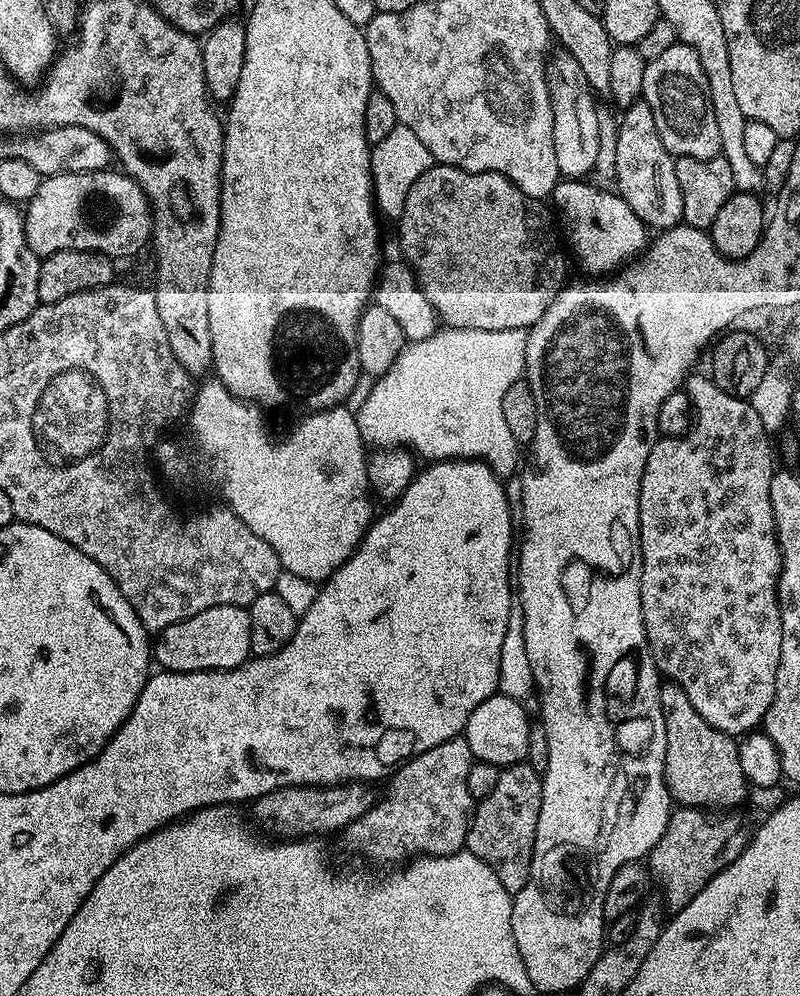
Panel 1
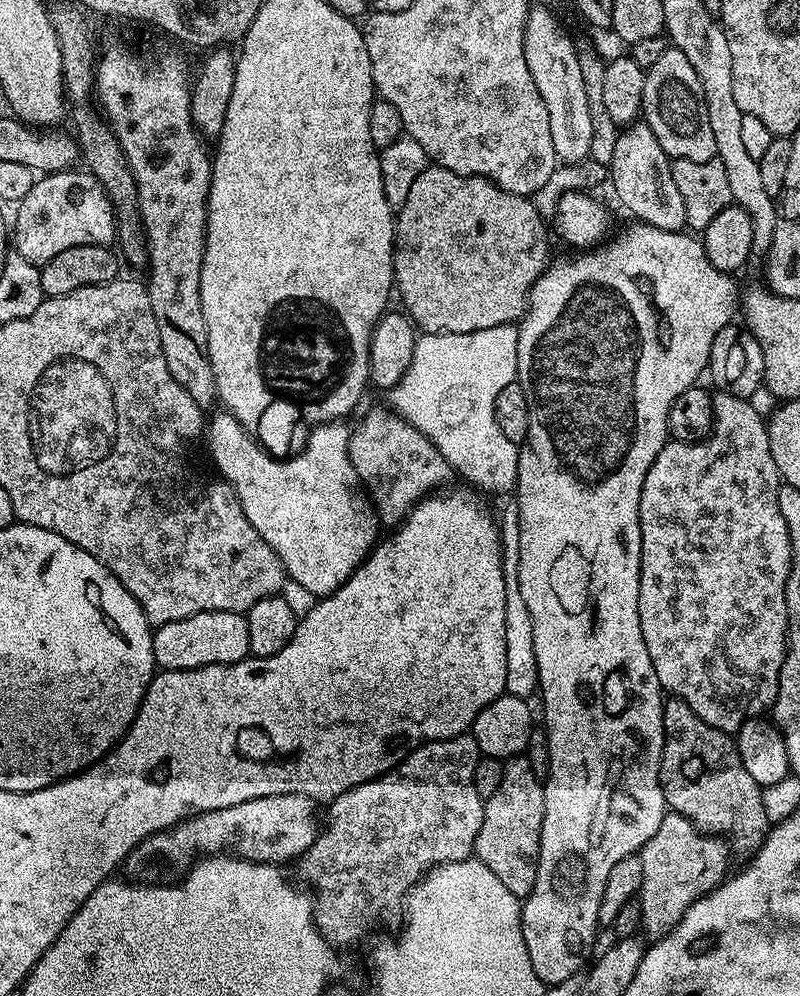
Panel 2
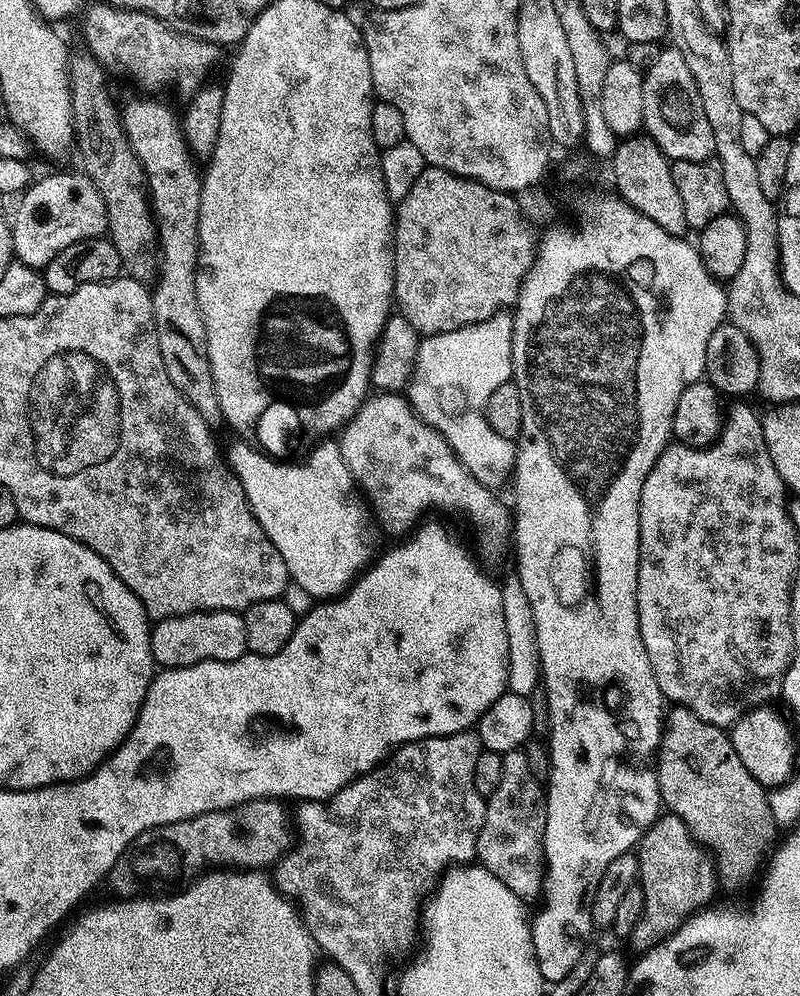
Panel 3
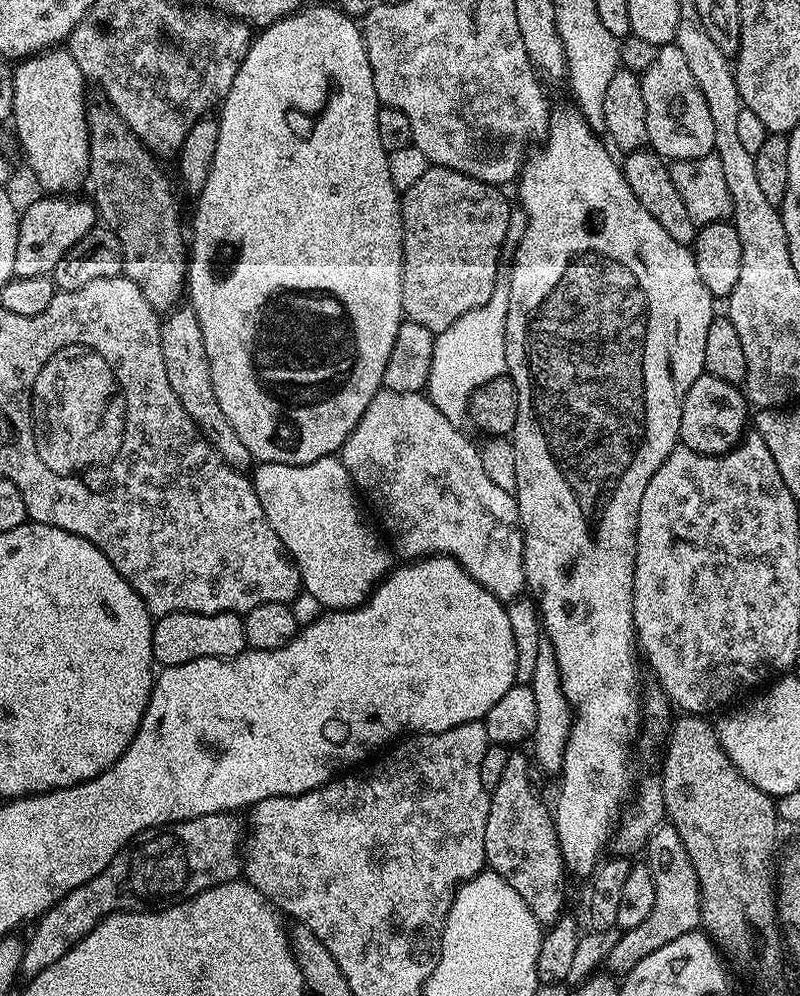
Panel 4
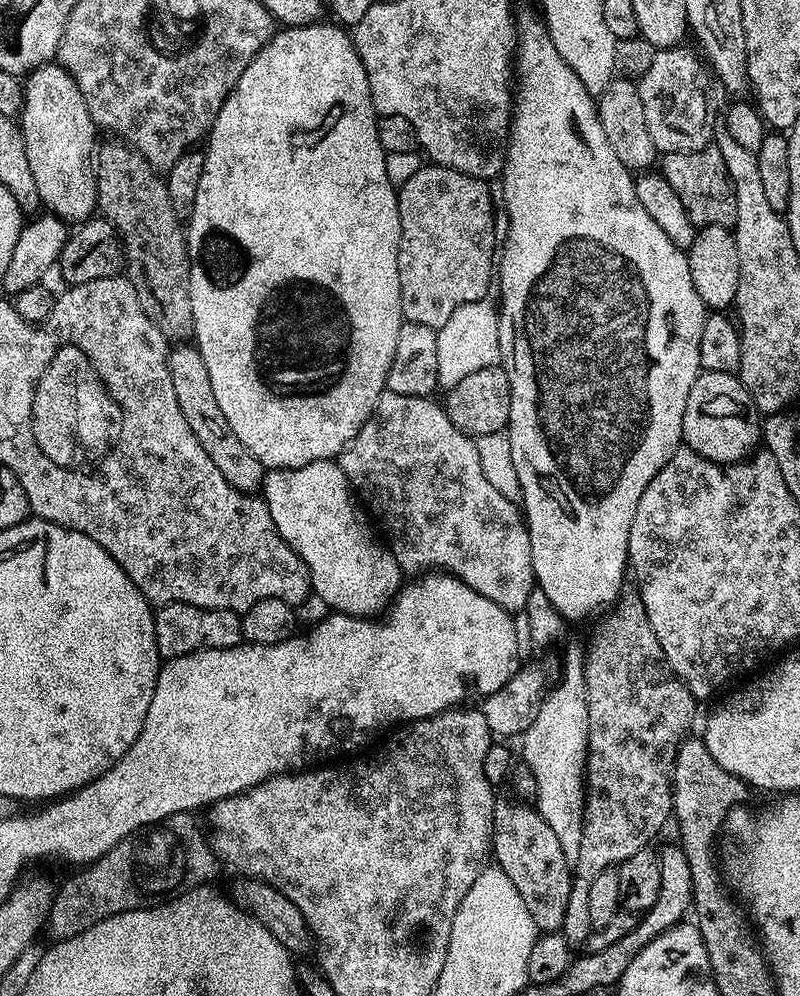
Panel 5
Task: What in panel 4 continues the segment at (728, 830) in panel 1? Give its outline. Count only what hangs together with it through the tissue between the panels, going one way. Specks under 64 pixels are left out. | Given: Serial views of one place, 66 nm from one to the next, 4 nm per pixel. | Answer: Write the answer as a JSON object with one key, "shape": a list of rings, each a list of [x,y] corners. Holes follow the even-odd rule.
{"shape":[[[665,822],[654,830],[646,845],[646,863],[654,878],[654,910],[650,910],[650,918],[642,922],[642,926],[627,929],[618,942],[614,942],[614,950],[609,954],[606,968],[609,973],[623,978],[628,975],[642,958],[654,954],[654,950],[662,950],[666,942],[674,942],[674,938],[682,938],[682,934],[694,932],[700,928],[700,883],[698,874],[694,872],[694,862],[690,862],[690,854],[686,854],[686,846],[682,846],[682,838],[678,838],[678,830],[672,823]]]}

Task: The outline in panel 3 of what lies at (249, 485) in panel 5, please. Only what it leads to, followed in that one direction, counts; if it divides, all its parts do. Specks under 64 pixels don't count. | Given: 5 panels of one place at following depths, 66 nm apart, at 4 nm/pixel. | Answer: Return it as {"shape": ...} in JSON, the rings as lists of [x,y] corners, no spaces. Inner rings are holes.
{"shape":[[[132,104],[128,109],[126,107],[123,109],[122,119],[130,146],[134,154],[138,154],[140,165],[144,167],[152,208],[158,221],[159,274],[152,292],[152,309],[156,315],[156,333],[158,334],[159,350],[162,353],[162,362],[170,377],[170,382],[173,382],[175,388],[191,402],[209,428],[218,430],[218,427],[223,427],[224,415],[221,403],[218,402],[216,387],[213,384],[206,326],[202,322],[202,310],[198,306],[198,294],[196,293],[196,260],[200,257],[198,222],[200,221],[202,176],[199,171],[196,173],[198,166],[192,153],[188,151],[187,142],[181,132],[181,121],[170,109],[162,104]]]}

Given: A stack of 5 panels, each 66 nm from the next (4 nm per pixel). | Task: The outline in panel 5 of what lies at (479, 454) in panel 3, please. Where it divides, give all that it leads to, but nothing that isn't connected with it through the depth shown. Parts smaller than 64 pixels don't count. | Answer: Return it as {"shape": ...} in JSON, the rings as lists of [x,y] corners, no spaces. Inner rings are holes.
{"shape":[[[489,294],[478,302],[466,302],[450,314],[450,322],[438,329],[436,336],[438,342],[438,378],[439,387],[451,390],[458,386],[467,375],[484,367],[499,365],[500,339],[498,326],[500,325],[500,310],[495,295]]]}

